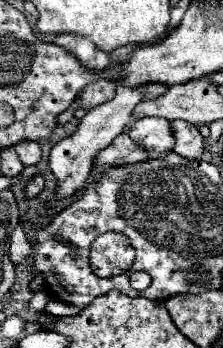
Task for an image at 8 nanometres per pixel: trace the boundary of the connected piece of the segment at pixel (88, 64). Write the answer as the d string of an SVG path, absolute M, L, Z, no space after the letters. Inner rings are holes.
M58 35L54 37L54 43L60 45L62 49L70 51L88 71L104 71L110 67L110 59L108 59L108 53L100 51L94 43L90 43L86 37L80 37L80 35Z

